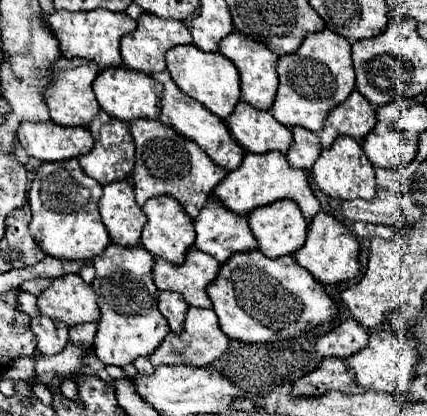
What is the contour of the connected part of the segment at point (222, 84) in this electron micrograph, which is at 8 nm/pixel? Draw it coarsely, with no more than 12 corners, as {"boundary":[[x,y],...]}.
{"boundary":[[194,44],[166,52],[184,94],[222,120],[240,100],[240,74]]}

